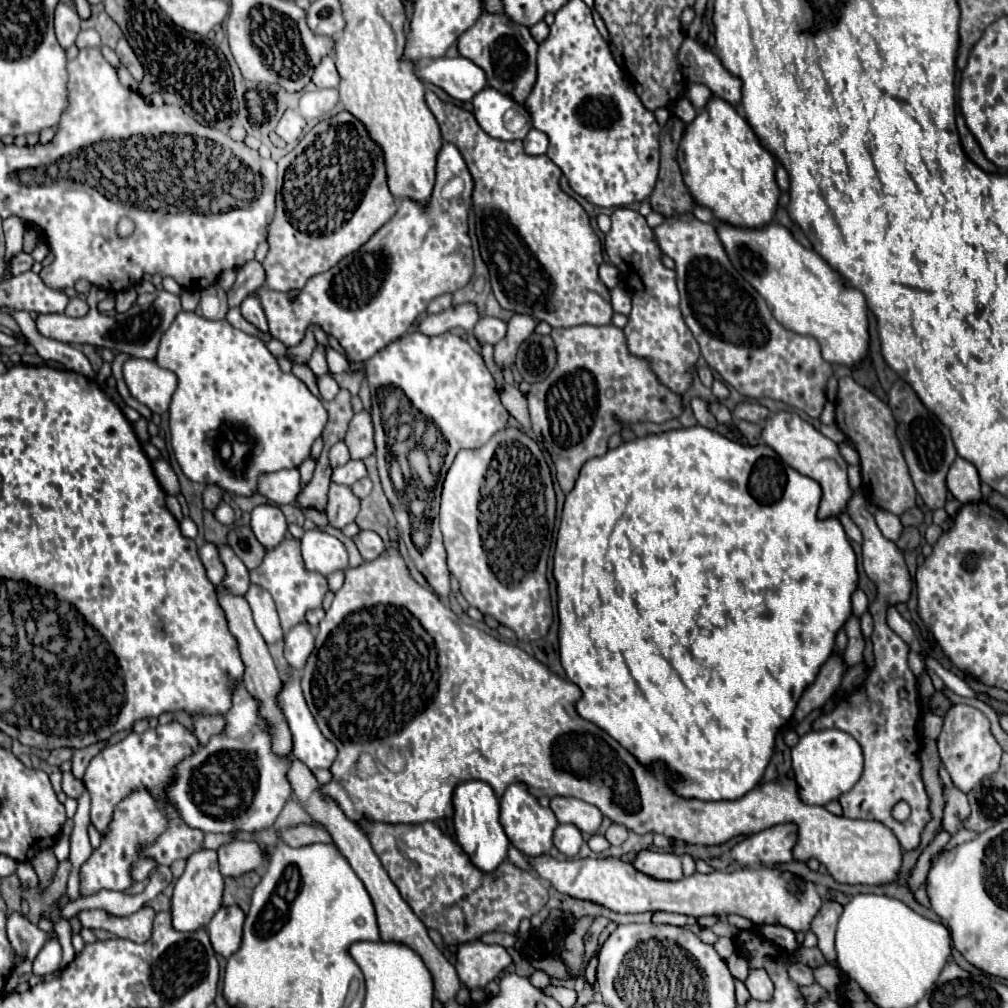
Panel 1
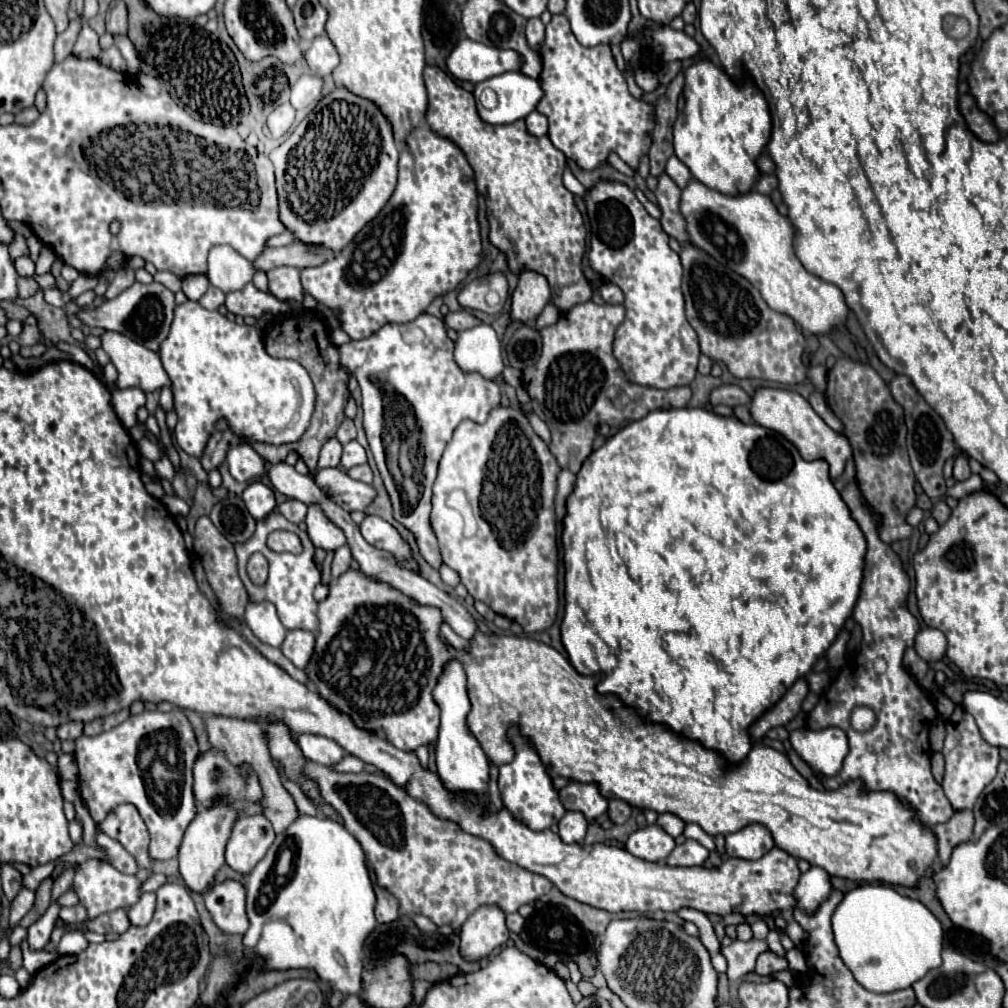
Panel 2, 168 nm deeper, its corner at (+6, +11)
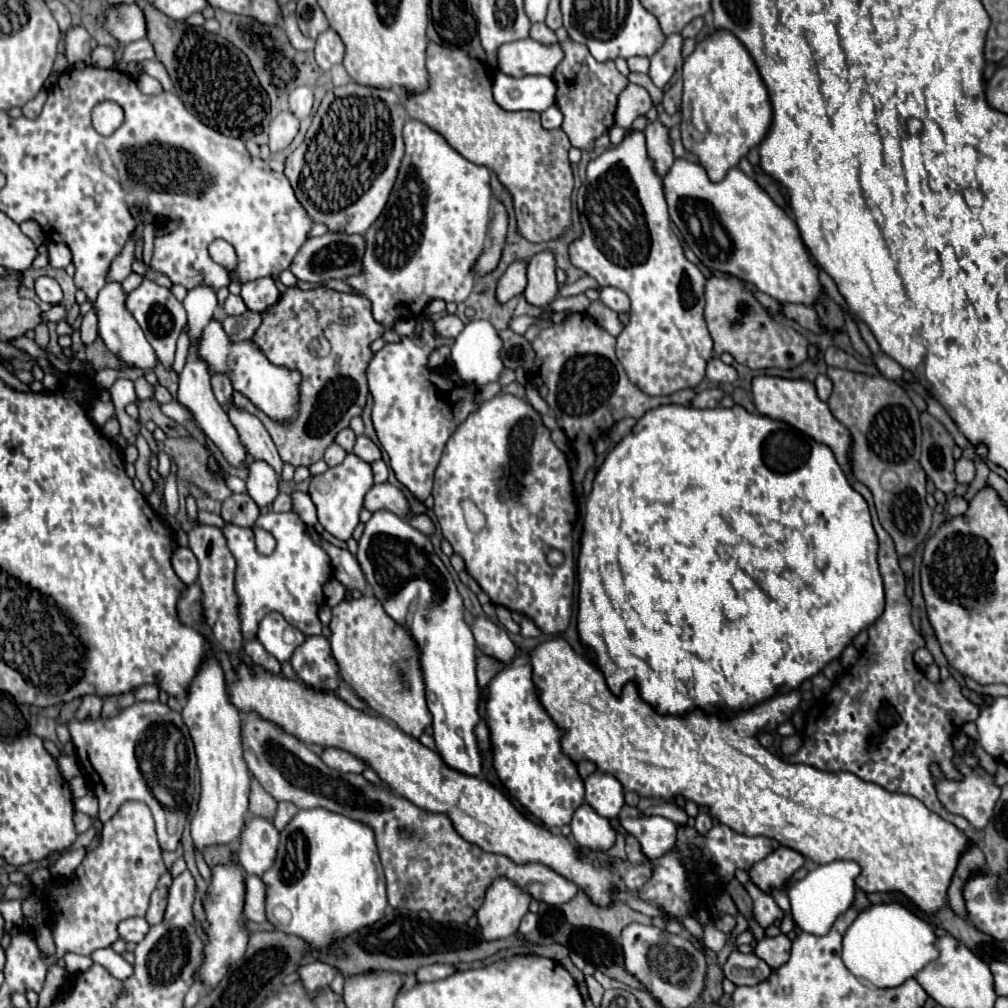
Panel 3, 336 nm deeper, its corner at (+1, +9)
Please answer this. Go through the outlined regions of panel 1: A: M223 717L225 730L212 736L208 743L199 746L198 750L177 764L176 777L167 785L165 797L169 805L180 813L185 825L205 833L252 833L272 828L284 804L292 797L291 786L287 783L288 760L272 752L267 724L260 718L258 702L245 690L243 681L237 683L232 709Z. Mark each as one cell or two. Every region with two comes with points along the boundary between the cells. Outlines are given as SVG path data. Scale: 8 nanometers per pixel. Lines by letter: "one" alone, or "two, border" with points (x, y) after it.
A: one

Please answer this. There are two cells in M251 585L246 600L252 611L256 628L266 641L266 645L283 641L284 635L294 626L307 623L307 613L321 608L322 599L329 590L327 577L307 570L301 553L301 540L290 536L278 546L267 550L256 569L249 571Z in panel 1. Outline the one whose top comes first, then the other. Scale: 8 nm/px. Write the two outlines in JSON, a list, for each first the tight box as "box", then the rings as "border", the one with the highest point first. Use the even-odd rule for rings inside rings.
[{"box":[249,536,329,634],"border":[[[290,536],[278,546],[267,550],[264,558],[256,569],[249,571],[251,584],[260,586],[271,594],[277,608],[283,634],[294,626],[307,623],[307,613],[321,608],[322,599],[329,590],[327,577],[315,571],[307,570],[301,553],[301,540]]]},{"box":[245,584,285,645],"border":[[[251,584],[245,597],[251,608],[256,628],[264,637],[266,645],[283,641],[285,634],[283,634],[277,608],[271,594],[264,588]]]}]

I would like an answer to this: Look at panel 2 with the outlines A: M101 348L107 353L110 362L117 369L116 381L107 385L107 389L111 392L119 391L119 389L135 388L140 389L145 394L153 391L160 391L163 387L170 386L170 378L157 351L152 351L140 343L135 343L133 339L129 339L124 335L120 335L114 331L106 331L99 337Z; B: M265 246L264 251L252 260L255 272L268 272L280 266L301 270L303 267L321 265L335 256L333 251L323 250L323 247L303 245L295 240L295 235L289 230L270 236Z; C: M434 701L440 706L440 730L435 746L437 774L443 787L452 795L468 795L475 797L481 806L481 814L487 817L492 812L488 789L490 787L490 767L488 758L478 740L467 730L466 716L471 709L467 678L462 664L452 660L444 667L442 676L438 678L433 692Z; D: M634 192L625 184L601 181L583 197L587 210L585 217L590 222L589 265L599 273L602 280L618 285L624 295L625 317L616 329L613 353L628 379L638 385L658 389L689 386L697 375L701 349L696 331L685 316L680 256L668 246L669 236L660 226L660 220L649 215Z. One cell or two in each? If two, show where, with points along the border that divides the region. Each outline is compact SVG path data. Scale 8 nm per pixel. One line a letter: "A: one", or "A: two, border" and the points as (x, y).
A: one
B: two, border (294, 240), (282, 246), (266, 247)
C: one
D: one

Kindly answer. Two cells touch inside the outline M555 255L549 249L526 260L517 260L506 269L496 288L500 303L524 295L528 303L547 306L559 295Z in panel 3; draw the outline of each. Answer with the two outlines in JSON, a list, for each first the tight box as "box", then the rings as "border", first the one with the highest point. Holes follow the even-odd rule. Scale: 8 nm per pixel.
[{"box":[522,249,559,306],"border":[[[546,249],[527,260],[528,282],[522,295],[531,305],[547,306],[559,295],[555,255]]]},{"box":[496,260,528,303],"border":[[[517,260],[506,269],[496,288],[496,297],[500,303],[506,303],[509,299],[521,296],[527,287],[528,260]]]}]

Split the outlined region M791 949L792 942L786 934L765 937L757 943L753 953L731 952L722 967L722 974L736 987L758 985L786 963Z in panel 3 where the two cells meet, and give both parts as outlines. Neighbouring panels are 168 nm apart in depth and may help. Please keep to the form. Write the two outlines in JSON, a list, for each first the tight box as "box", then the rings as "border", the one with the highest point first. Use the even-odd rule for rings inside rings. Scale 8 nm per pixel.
[{"box":[754,934,792,969],"border":[[[779,934],[775,937],[765,937],[754,947],[754,952],[760,959],[766,961],[771,969],[783,965],[788,960],[792,942],[788,935]]]},{"box":[722,950,774,987],"border":[[[739,950],[731,952],[722,967],[724,977],[736,987],[758,985],[768,979],[772,971],[774,969],[771,969],[755,952],[746,954]]]}]

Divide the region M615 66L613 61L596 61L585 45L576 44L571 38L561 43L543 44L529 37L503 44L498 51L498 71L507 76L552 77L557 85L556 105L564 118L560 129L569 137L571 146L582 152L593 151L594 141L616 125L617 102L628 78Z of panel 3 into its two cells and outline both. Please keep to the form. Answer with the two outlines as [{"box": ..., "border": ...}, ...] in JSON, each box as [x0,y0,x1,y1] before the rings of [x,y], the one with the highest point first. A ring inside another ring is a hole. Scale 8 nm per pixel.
[{"box":[498,37,563,78],"border":[[[529,37],[500,47],[498,71],[515,78],[552,77],[563,59],[563,48],[559,42],[543,44]]]},{"box":[552,38,628,152],"border":[[[571,38],[560,45],[563,48],[564,59],[552,76],[557,85],[556,105],[564,118],[560,129],[569,137],[572,147],[577,147],[582,152],[591,152],[595,149],[594,141],[616,125],[617,102],[628,78],[619,73],[613,61],[596,61],[585,45],[576,44]]]}]

